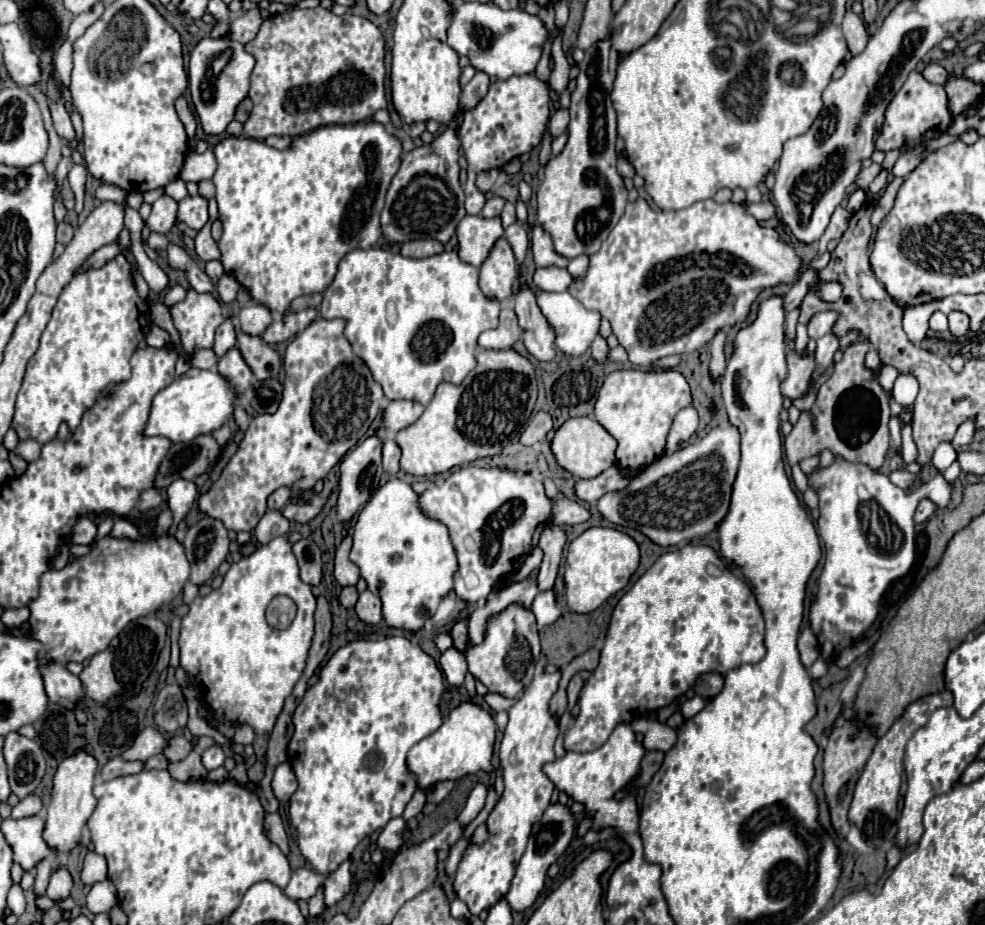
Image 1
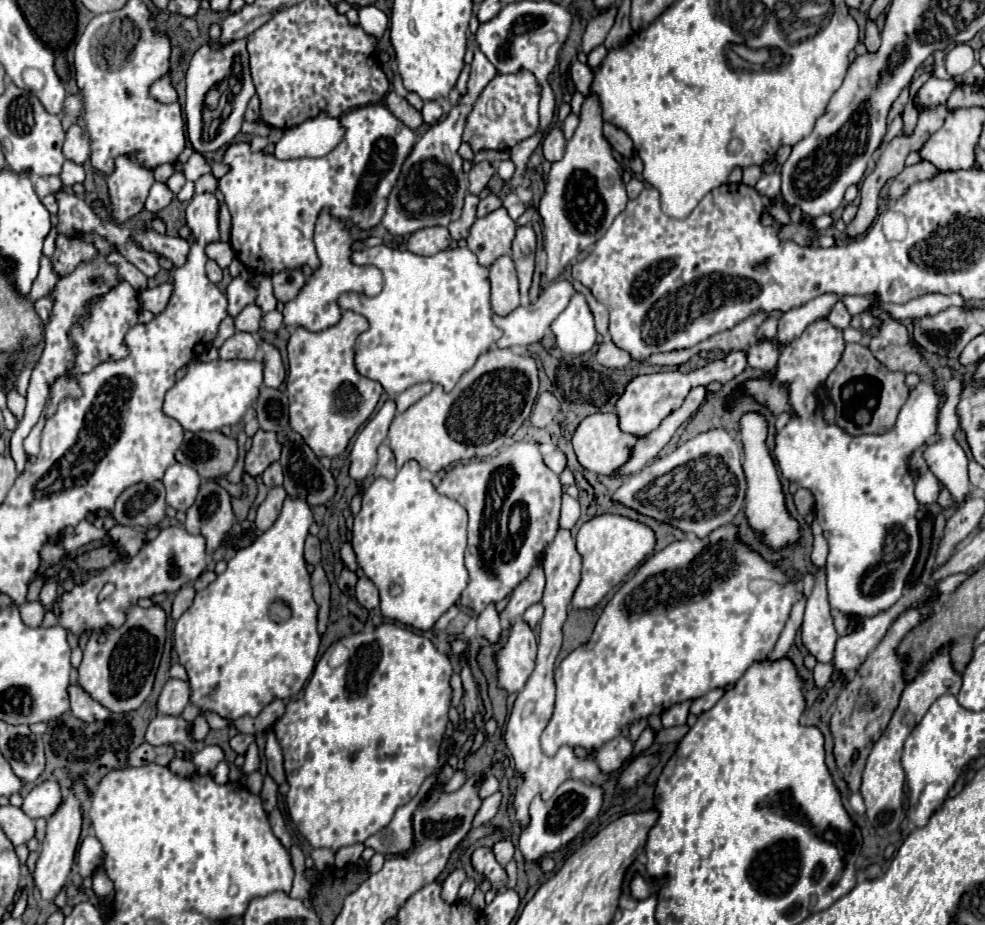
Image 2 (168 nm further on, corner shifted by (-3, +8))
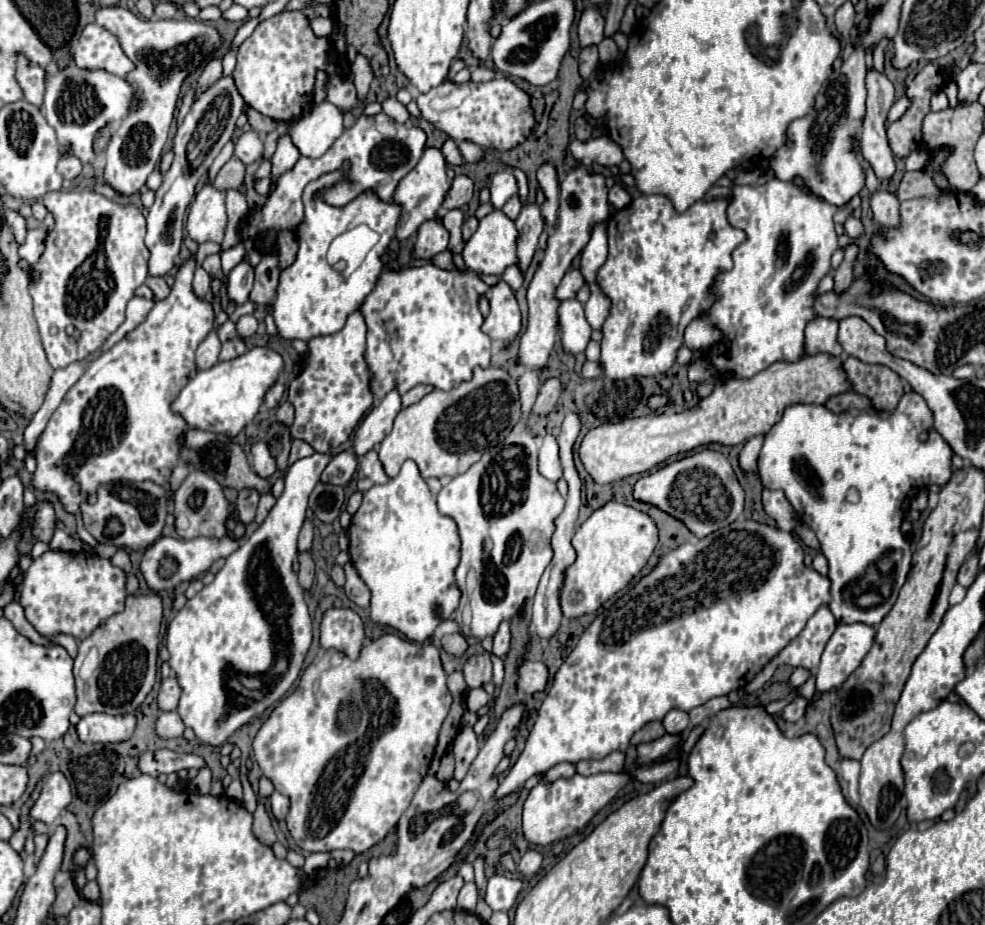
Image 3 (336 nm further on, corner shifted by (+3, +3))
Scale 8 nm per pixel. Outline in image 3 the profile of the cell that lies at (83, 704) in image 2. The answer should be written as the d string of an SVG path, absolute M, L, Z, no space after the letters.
M90 713L76 725L78 737L84 743L122 743L132 737L136 729L136 715L108 715Z

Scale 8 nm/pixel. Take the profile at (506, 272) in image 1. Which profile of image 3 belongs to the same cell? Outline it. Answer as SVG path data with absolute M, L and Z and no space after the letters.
M500 281L496 287L490 287L486 297L490 299L490 313L484 319L482 331L492 339L506 343L506 347L518 337L522 327L520 309L512 289Z

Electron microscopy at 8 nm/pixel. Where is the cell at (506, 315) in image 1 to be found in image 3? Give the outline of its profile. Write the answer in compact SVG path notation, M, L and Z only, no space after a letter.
M570 269L570 271L564 275L562 283L558 285L556 297L558 297L558 299L574 299L576 293L578 293L578 289L580 289L582 285L584 285L584 277L582 277L580 269Z

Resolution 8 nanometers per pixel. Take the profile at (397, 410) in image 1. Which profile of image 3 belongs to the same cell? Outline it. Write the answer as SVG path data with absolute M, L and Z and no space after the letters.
M416 385L414 389L410 389L406 395L402 395L402 407L410 407L414 403L418 403L424 395L428 395L430 391L434 391L430 385Z

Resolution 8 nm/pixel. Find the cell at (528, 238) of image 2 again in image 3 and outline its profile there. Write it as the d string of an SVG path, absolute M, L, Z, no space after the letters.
M526 203L516 219L516 227L520 231L518 239L518 265L522 271L528 269L532 255L538 245L538 237L544 231L544 221L540 215L540 207L536 203Z

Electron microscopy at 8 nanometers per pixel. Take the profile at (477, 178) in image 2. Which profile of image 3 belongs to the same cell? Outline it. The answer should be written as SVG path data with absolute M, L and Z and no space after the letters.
M458 175L458 177L454 177L452 183L450 183L450 189L448 189L446 197L444 197L442 207L444 207L446 211L464 207L464 205L472 199L472 191L474 191L472 179L468 179L466 175Z

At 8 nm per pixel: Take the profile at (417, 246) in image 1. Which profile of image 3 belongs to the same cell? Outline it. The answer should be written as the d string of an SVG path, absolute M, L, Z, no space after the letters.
M436 217L434 221L424 221L416 233L414 257L432 259L434 255L442 253L448 247L448 239L450 239L450 233L442 225L440 217Z

